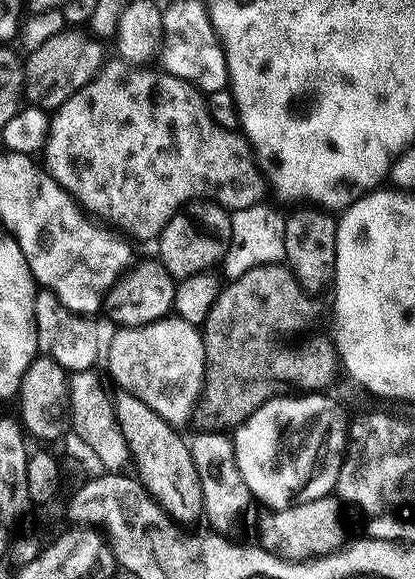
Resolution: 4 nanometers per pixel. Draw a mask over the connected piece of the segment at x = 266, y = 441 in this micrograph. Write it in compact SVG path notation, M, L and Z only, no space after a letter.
M281 395L274 397L266 401L250 418L233 430L236 464L240 467L240 475L244 475L244 483L248 483L251 498L255 502L263 501L267 510L286 509L290 505L299 505L300 503L308 503L312 499L329 497L335 492L342 458L346 456L348 448L348 417L342 414L341 407L332 398L326 396L330 395Z

